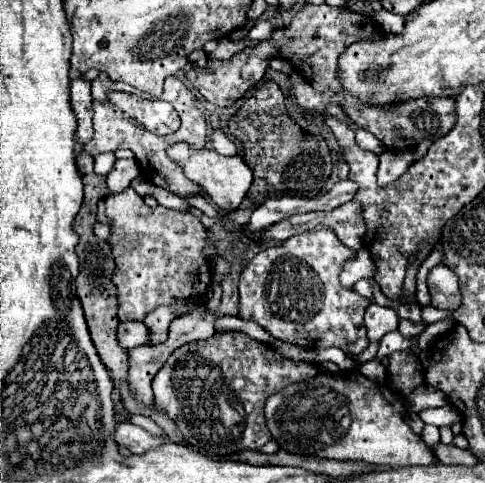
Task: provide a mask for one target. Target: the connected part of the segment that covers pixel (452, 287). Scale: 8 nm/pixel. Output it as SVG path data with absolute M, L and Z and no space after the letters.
M438 264L436 268L430 270L428 288L430 288L430 296L432 296L430 304L434 308L454 312L462 302L460 282L458 282L456 274L452 270L448 270L448 266L444 266L444 264Z

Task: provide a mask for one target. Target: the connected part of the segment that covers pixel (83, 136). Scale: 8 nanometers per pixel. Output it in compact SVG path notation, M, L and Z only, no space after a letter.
M76 74L72 78L70 102L78 118L76 142L86 144L92 138L92 94L90 94L90 82L84 80L82 74Z

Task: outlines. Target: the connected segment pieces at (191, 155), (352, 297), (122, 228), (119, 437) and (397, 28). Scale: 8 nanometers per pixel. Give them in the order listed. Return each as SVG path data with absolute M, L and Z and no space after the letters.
M178 142L168 146L168 156L178 162L192 182L196 182L214 204L218 204L222 210L236 210L240 202L244 200L250 184L252 184L252 170L244 164L240 156L220 156L216 150L208 148L192 148L186 142Z
M328 228L296 234L278 246L258 252L240 276L238 316L260 324L282 342L304 348L338 346L346 354L358 356L368 346L364 328L368 300L348 288L342 288L338 282L342 262L354 254L356 252L346 248Z
M132 186L106 200L106 216L112 220L112 256L116 270L112 282L118 288L118 318L144 320L160 304L182 304L188 298L200 298L210 284L210 262L200 256L206 244L206 228L190 212L168 210L164 206L150 208L142 202Z
M118 422L116 424L116 442L120 446L126 446L132 454L144 454L152 448L158 448L166 442L166 436L154 436L148 430L134 426L130 422Z
M380 10L374 14L374 22L386 32L386 34L402 34L404 30L404 18L398 14L392 14L388 10Z

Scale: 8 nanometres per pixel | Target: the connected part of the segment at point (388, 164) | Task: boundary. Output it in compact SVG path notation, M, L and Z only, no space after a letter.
M386 150L380 154L378 168L378 184L386 186L402 176L408 166L414 162L414 150Z

